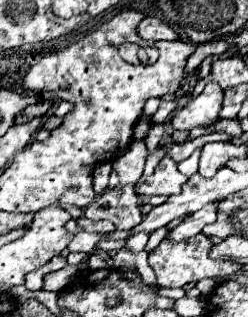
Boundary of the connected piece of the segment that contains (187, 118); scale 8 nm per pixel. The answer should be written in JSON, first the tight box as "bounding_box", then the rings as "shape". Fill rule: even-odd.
{"bounding_box":[172,81,224,129],"shape":[[[208,81],[206,89],[188,105],[182,107],[174,113],[172,125],[174,129],[194,129],[194,127],[208,127],[212,123],[216,123],[220,117],[220,109],[222,109],[222,97],[224,91],[220,89],[220,85]]]}

